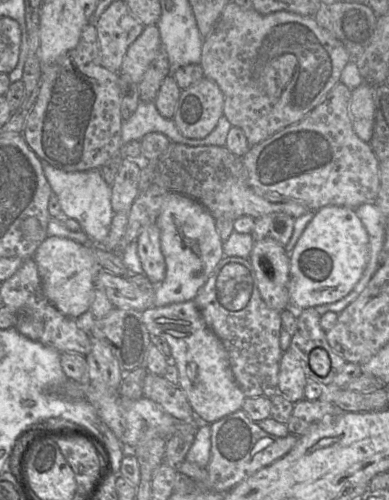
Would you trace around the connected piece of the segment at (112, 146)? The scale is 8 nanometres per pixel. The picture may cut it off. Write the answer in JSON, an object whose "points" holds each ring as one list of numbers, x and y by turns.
{"points":[[88,23,74,49,42,66,38,96,22,132,28,147,42,161,65,172,100,169,109,159,121,154,122,118,118,79,119,73,114,73,100,64,97,31,92,23]]}

